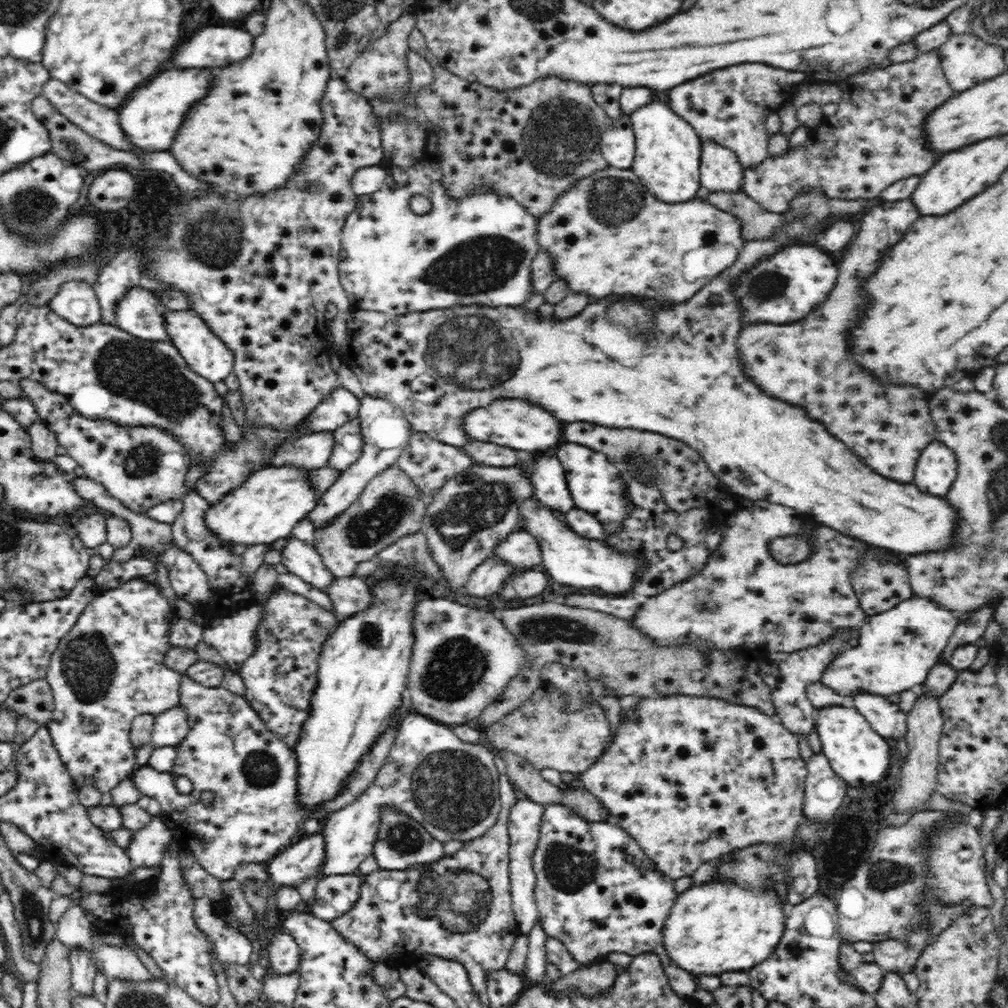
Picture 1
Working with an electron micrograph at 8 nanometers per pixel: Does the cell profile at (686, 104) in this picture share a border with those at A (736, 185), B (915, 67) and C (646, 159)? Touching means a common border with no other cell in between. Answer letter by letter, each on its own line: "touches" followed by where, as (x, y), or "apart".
A: touches (727, 148)
B: touches (756, 166)
C: touches (687, 122)

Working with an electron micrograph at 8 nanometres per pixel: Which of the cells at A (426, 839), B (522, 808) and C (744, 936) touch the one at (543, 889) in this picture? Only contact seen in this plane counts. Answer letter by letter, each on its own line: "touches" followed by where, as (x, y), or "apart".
A: apart
B: touches (533, 865)
C: touches (664, 945)

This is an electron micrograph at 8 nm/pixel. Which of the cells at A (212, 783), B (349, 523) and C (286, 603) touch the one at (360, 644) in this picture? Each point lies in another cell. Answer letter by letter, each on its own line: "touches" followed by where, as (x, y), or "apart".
A: touches (297, 783)
B: apart
C: touches (310, 695)

